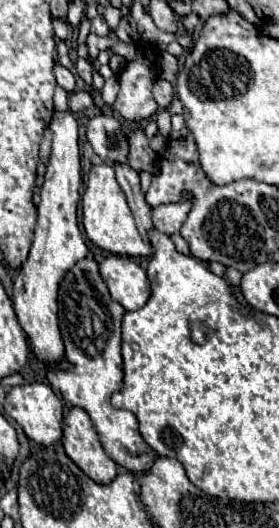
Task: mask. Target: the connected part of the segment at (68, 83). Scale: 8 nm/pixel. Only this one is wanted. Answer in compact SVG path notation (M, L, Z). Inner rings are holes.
M56 65L56 67L54 67L54 75L56 75L58 85L60 85L62 89L66 89L66 91L68 91L68 95L72 95L72 93L74 93L74 89L76 89L76 79L74 79L72 71L68 71L68 69L64 69L64 67Z

